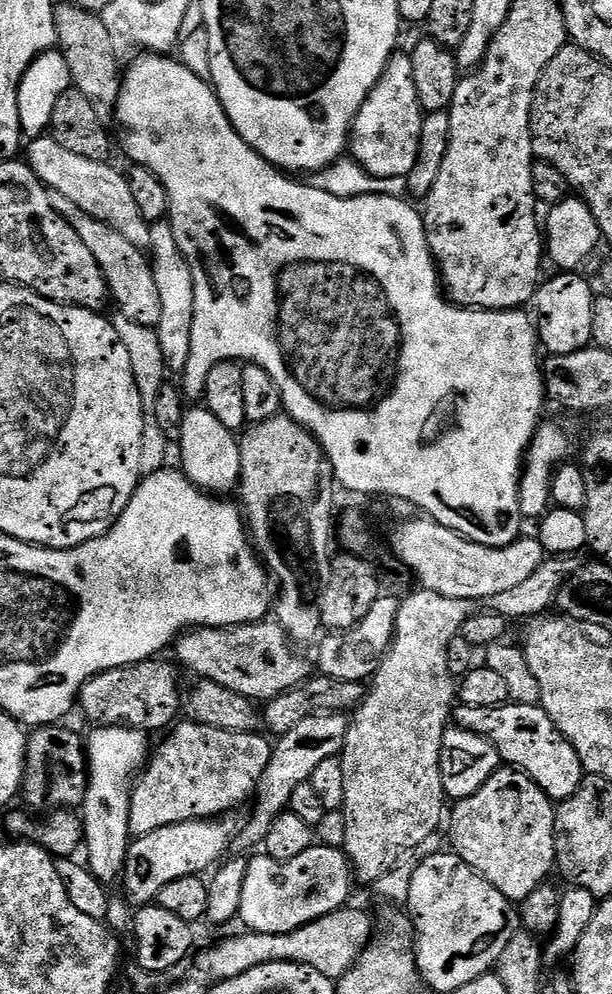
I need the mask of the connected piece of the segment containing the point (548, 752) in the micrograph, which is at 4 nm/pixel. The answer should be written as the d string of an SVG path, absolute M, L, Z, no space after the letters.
M509 702L493 708L460 704L454 712L454 724L457 728L465 728L467 732L486 737L498 750L500 759L505 765L528 775L553 802L570 798L570 794L574 794L574 790L578 790L578 786L584 780L586 773L574 746L556 729L550 714L546 714L546 710L539 704L514 704Z

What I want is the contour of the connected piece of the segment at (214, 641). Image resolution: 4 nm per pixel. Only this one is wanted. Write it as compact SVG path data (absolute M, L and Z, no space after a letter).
M275 622L235 624L229 628L194 628L185 631L175 641L175 648L175 659L190 671L197 672L195 675L199 679L213 680L218 686L226 686L226 690L234 690L234 694L242 694L257 702L272 700L301 684L314 672L309 657L307 660L295 652L293 641Z

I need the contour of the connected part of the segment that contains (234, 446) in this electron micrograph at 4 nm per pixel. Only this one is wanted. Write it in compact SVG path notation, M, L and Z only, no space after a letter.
M192 406L185 411L180 427L180 464L185 476L192 484L197 484L202 492L228 494L240 482L240 442L239 439L210 410L203 406Z

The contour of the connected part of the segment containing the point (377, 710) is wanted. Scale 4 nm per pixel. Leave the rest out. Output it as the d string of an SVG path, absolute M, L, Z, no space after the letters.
M415 590L407 597L401 599L400 609L398 610L398 622L396 623L396 637L392 640L392 649L384 656L384 660L378 666L376 675L370 681L370 687L367 689L366 695L362 703L354 709L350 716L348 725L348 733L346 734L346 742L344 743L344 751L340 753L339 759L342 766L342 773L345 779L345 800L342 811L346 820L346 838L342 851L348 858L348 863L352 865L352 871L355 879L360 880L368 886L375 885L378 878L382 878L382 874L386 874L390 870L394 870L397 864L405 859L404 852L411 853L426 838L430 838L430 834L434 834L441 827L440 819L445 819L446 808L444 812L444 804L446 805L446 797L444 795L444 787L442 786L442 774L440 773L440 751L442 750L442 738L446 729L450 724L450 717L454 712L454 701L458 696L458 688L454 683L454 677L450 674L450 670L446 666L446 650L450 646L450 642L455 636L460 635L460 627L462 622L466 622L466 618L470 618L474 611L473 601L455 600L454 598L446 598L437 592L427 590Z

